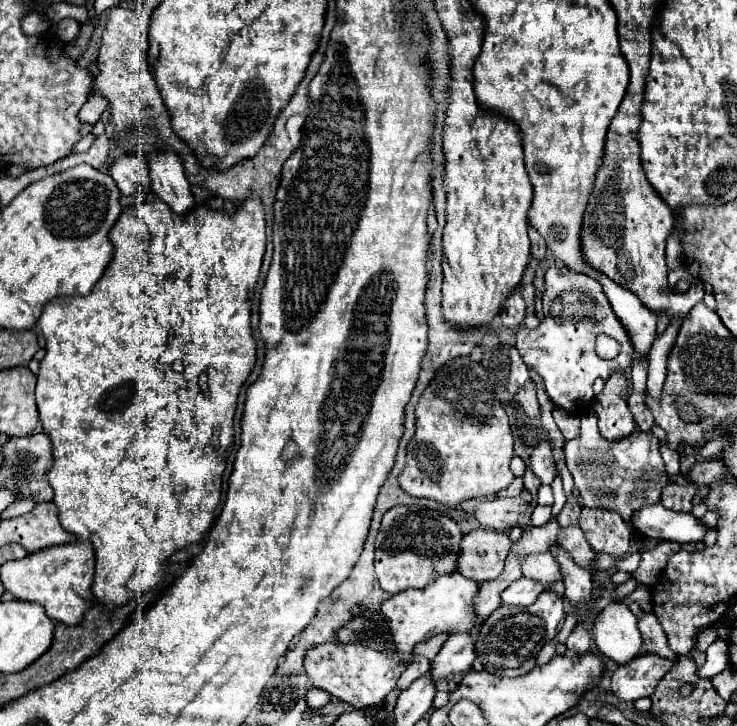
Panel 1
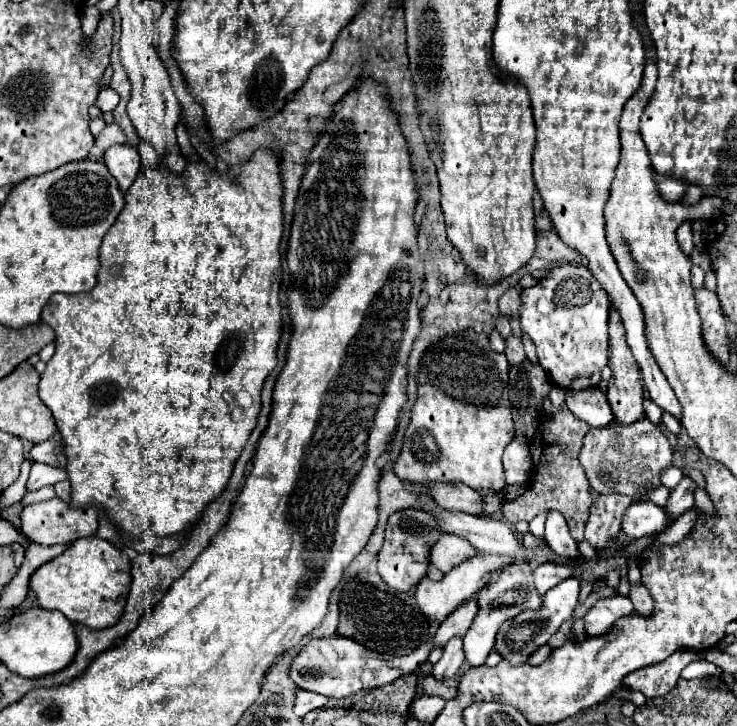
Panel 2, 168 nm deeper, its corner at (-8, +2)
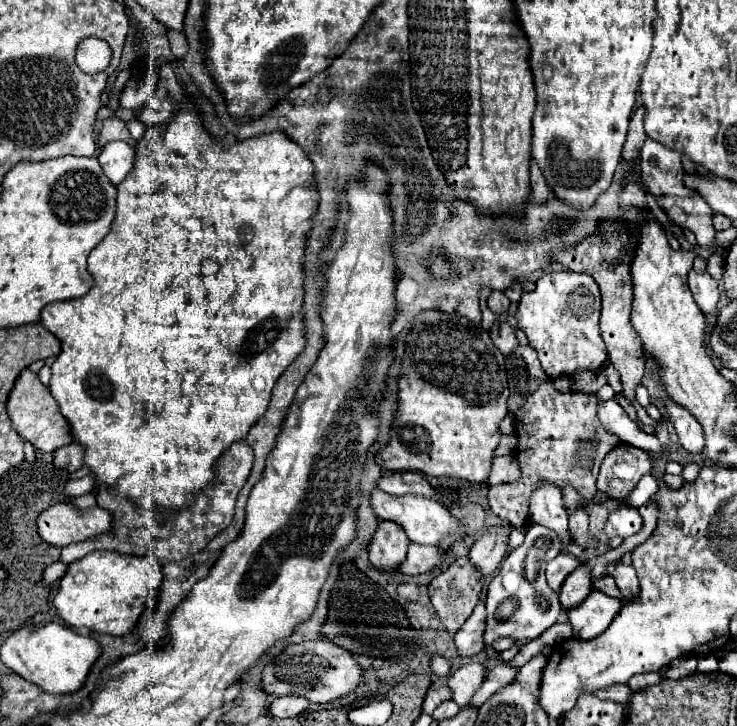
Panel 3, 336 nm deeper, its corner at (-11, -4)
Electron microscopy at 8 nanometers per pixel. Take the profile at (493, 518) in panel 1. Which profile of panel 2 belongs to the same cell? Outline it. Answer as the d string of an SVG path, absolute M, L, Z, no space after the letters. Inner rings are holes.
M430 484L430 496L446 510L484 514L484 496L464 484Z

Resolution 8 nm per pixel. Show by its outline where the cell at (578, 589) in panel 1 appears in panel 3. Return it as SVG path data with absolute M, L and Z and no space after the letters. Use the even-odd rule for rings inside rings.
M539 482L537 490L531 494L529 500L529 514L535 524L543 524L559 532L561 542L569 542L567 534L567 514L561 502L561 490L551 482Z

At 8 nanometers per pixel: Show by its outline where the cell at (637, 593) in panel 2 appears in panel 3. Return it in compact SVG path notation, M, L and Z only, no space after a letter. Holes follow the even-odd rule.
M623 560L615 562L615 570L611 574L615 578L615 584L619 586L621 594L625 596L625 600L633 600L639 592L639 582L635 576L635 570L631 564L625 564Z

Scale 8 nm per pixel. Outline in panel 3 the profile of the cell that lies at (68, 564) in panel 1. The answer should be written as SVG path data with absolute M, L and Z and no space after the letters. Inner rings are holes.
M91 552L69 564L67 574L53 598L59 616L73 628L123 636L135 628L139 616L155 608L163 582L161 564L153 556L127 556L119 552Z

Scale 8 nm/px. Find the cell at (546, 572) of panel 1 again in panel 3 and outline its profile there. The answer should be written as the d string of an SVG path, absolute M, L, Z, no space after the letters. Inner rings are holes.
M375 488L369 494L369 504L371 504L371 510L375 512L375 516L379 520L389 520L389 522L399 524L405 530L405 534L407 534L407 538L411 542L417 542L417 544L437 544L447 534L457 534L457 536L465 538L463 526L451 516L451 512L445 506L441 506L439 502L435 502L431 498L391 496L391 494Z

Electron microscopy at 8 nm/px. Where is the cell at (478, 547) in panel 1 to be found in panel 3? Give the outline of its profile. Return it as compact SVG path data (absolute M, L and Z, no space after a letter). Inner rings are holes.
M409 544L407 558L403 560L403 566L399 566L399 574L405 574L405 576L425 574L425 572L437 568L445 560L445 554L447 552L439 550L437 546Z

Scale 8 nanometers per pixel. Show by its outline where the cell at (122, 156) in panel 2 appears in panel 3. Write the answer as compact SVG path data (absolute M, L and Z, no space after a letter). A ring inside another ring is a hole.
M113 140L111 144L103 146L97 160L99 160L103 172L107 174L107 178L113 184L119 184L119 180L123 180L131 172L133 156L135 156L135 150L127 142Z

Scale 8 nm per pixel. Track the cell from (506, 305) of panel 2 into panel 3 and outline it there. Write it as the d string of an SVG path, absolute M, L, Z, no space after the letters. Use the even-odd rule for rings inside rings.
M491 292L489 298L487 298L487 308L495 314L503 314L511 308L511 302L503 292Z

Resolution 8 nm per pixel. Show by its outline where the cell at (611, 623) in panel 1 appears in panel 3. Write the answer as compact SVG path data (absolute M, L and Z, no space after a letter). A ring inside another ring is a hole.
M593 590L579 608L571 608L567 612L567 622L573 628L573 636L581 640L591 640L607 630L615 614L623 604L615 598L609 598L597 590Z

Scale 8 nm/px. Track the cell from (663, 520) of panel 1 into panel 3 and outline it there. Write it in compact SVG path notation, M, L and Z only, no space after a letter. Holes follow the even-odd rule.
M623 506L611 512L605 524L607 538L615 538L615 536L627 538L627 536L637 534L639 530L641 530L641 516L635 508L629 508L629 506Z

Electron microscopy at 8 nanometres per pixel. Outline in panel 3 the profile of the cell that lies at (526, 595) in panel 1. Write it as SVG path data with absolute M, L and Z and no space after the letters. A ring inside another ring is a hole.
M559 554L559 556L555 556L555 558L547 564L547 568L545 568L547 584L551 586L551 590L557 592L557 590L561 588L563 580L567 578L567 574L569 574L571 570L575 570L579 564L583 564L583 560L571 556L571 554Z

